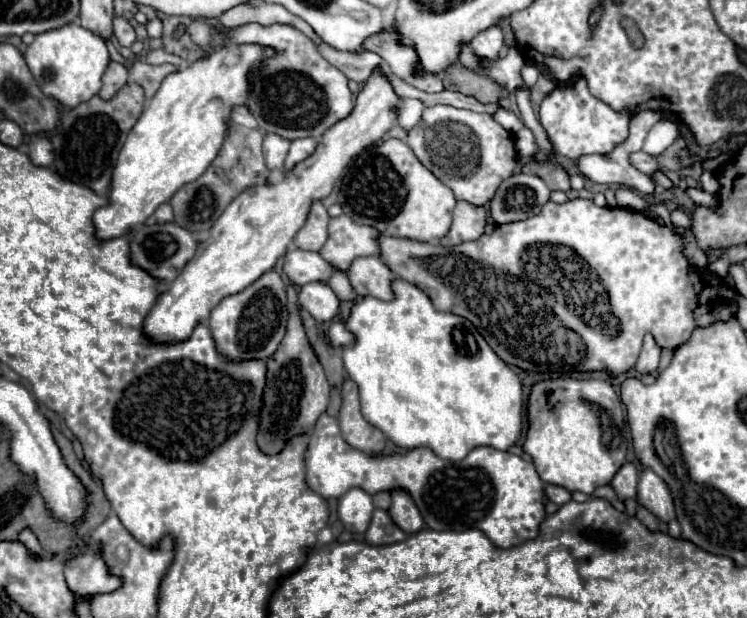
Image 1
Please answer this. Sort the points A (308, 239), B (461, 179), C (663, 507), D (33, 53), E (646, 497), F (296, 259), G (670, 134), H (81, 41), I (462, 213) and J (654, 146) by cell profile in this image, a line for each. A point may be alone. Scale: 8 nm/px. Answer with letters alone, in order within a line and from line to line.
A
B
C E
D H
F
G J
I

